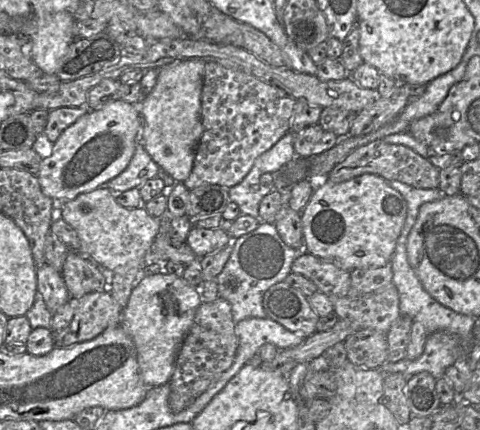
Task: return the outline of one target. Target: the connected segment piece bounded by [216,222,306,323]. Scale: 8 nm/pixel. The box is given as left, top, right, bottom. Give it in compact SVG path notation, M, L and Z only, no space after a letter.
M263 222L254 231L238 239L234 239L234 247L231 256L222 272L216 278L218 295L231 304L234 321L239 323L246 318L268 317L263 306L264 293L272 285L284 281L292 272L293 262L305 252L305 246L303 248L291 248L287 246L281 239L275 223Z

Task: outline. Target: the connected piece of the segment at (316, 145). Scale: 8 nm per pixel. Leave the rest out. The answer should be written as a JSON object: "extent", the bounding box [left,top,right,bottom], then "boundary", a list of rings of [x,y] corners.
{"extent":[295,123,341,158],"boundary":[[[319,123],[295,134],[296,156],[309,158],[321,154],[336,145],[341,137],[324,129]]]}

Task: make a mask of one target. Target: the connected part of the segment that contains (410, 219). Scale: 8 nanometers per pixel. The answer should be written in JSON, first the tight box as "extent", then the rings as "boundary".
{"extent":[390,181,446,236],"boundary":[[[392,181],[390,183],[407,201],[408,214],[402,231],[409,232],[409,236],[414,227],[414,222],[418,219],[420,208],[427,202],[439,200],[446,196],[440,188],[415,188],[400,181]]]}

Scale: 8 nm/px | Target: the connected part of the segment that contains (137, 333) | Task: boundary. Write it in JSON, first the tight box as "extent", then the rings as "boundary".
{"extent":[122,273,201,387],"boundary":[[[171,273],[147,275],[133,288],[128,304],[122,310],[122,326],[134,342],[142,380],[148,387],[157,387],[170,382],[180,348],[201,304],[200,288]]]}

